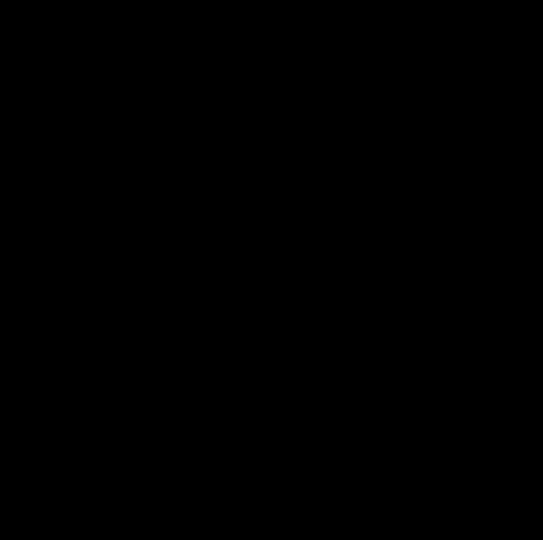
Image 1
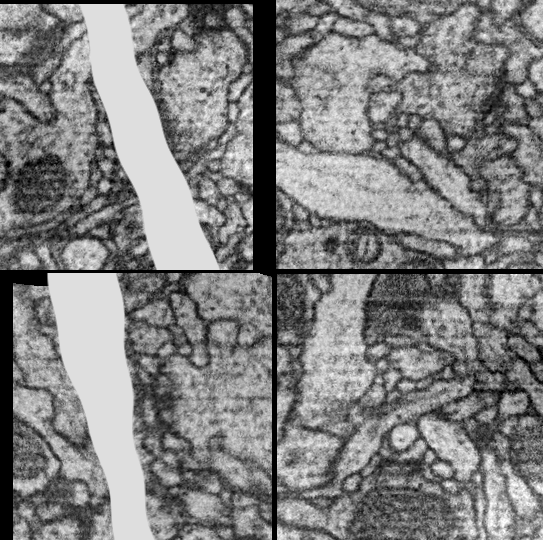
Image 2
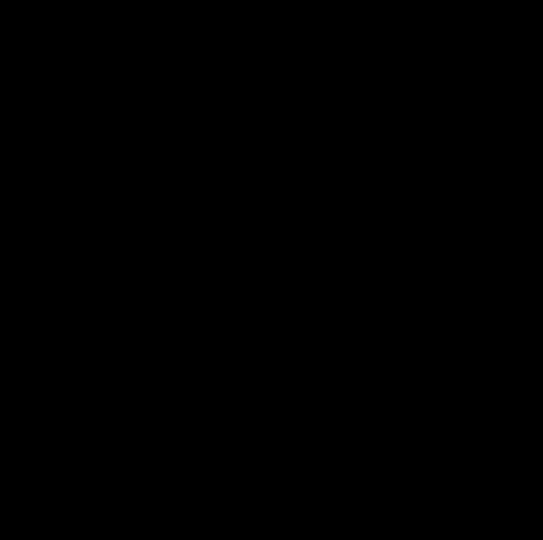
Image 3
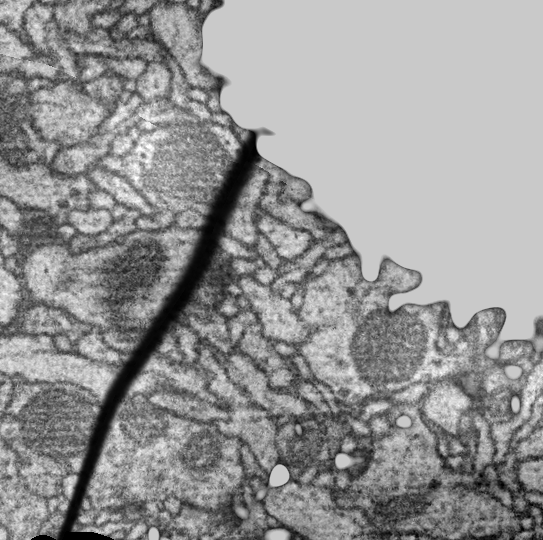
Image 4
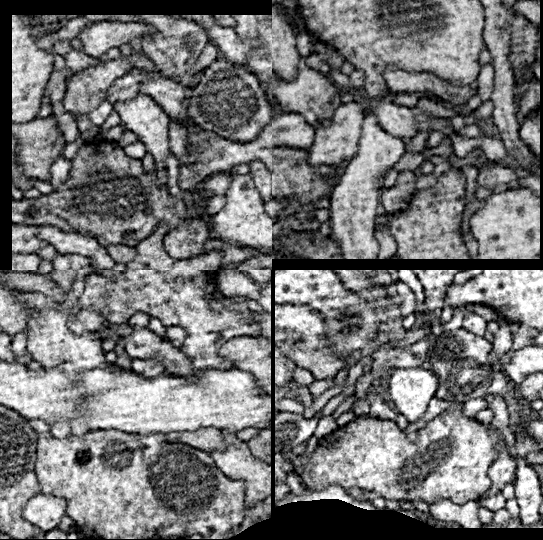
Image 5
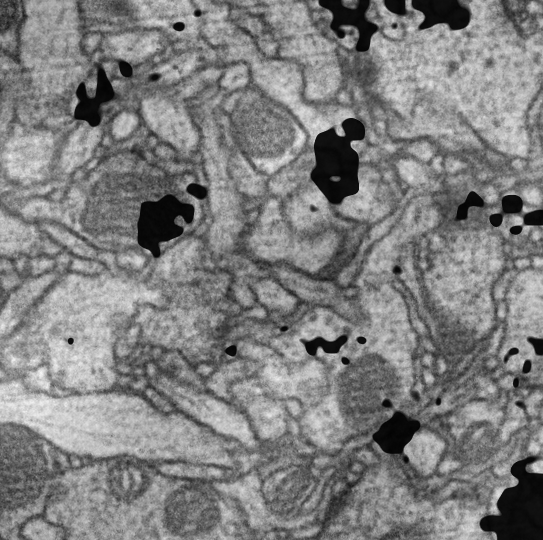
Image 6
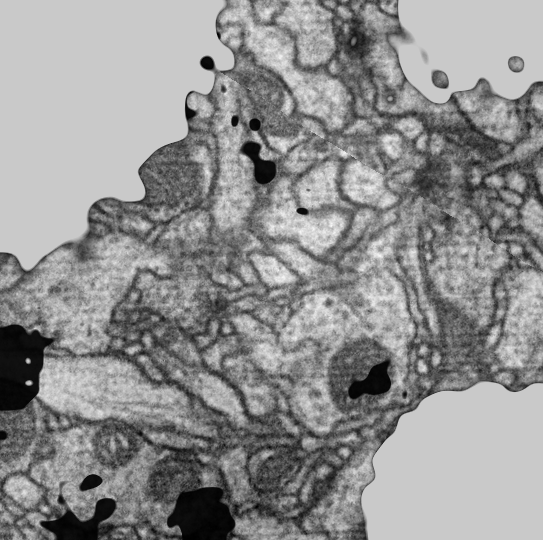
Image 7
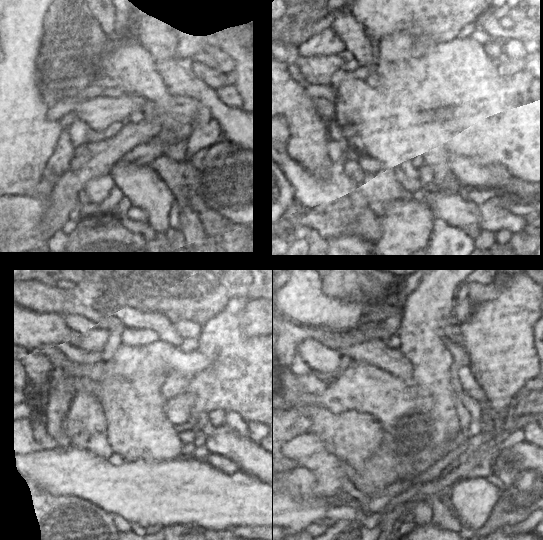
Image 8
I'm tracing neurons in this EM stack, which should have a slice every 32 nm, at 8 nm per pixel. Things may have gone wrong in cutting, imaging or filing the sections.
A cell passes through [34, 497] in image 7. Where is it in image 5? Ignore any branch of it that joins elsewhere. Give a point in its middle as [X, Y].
[46, 512]

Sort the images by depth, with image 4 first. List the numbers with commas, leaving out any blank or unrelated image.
4, 7, 6, 2, 8, 5

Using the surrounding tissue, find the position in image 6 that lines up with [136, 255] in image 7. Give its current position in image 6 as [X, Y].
[133, 289]

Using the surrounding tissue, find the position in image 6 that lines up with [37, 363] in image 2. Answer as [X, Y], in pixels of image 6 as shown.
[291, 32]

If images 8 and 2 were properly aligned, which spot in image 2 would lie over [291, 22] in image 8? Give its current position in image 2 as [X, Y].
[126, 287]

